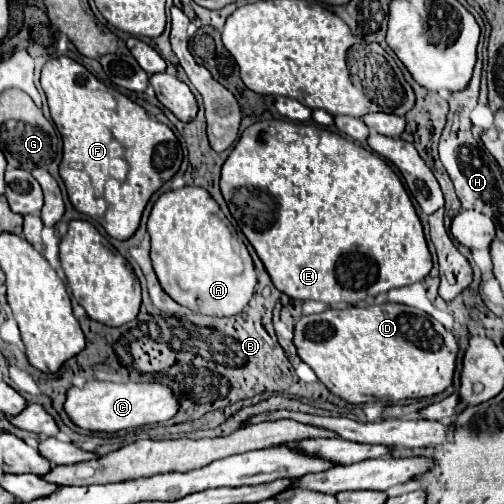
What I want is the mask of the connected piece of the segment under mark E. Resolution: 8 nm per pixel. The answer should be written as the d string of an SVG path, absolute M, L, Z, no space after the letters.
M262 120L262 122L254 122L252 126L248 126L242 132L242 136L238 138L238 142L234 144L232 152L228 154L228 158L222 166L220 190L230 208L230 214L234 216L240 230L244 232L248 242L254 246L258 258L262 260L272 284L282 294L286 294L294 300L320 300L324 304L340 304L340 302L356 304L366 298L376 298L378 294L384 294L392 288L420 282L422 278L428 276L428 272L432 268L432 258L430 258L430 252L426 246L422 224L416 216L416 210L412 206L408 192L404 190L404 186L402 186L400 178L394 174L394 170L380 156L372 154L370 150L366 150L358 144L352 144L350 140L346 140L340 134L324 130L318 124L298 124L298 122L290 122L290 120Z

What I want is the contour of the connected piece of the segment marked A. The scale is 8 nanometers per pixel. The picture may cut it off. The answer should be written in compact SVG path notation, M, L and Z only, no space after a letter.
M184 186L180 190L164 192L152 206L148 218L150 234L150 258L154 260L154 272L162 290L178 304L190 308L192 312L206 316L234 316L244 310L256 288L256 272L252 258L237 236L234 227L225 217L214 198L198 186Z

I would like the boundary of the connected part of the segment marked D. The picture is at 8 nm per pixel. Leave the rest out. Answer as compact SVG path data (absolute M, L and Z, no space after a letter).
M384 302L384 304L376 304L376 306L350 306L344 310L334 310L328 308L320 314L310 314L310 316L302 316L296 324L294 324L294 346L298 348L298 356L302 362L306 362L314 374L318 376L318 380L336 396L340 396L342 400L350 402L350 404L364 404L364 402L372 402L372 400L392 400L392 402L400 402L400 400L410 400L410 398L428 398L434 394L444 392L450 384L452 384L452 376L454 376L454 368L456 368L456 354L458 354L458 344L452 332L448 332L438 320L434 320L430 314L412 308L412 306L404 306L404 304L394 304L394 302Z

